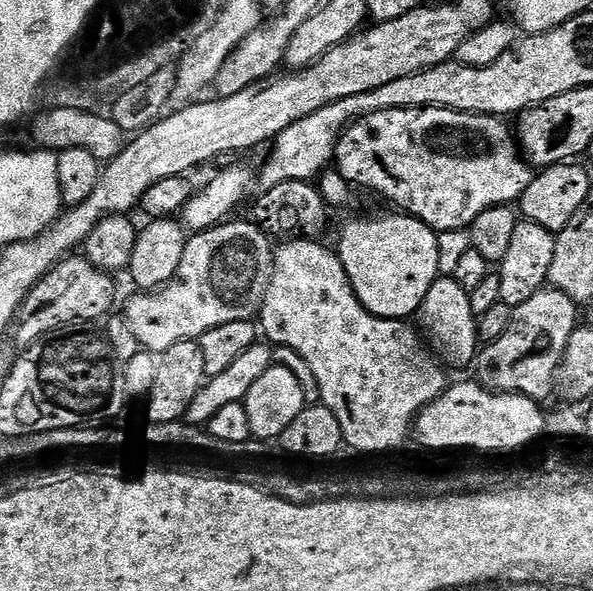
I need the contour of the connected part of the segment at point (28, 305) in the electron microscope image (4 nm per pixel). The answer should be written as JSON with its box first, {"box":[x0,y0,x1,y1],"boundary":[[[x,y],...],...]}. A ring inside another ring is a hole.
{"box":[16,253,115,345],"boundary":[[[74,253],[69,257],[61,259],[58,264],[46,274],[42,280],[28,293],[28,297],[18,309],[16,323],[18,327],[18,339],[22,345],[29,345],[45,335],[48,331],[53,331],[59,325],[74,325],[77,319],[98,319],[111,314],[110,306],[114,303],[114,279],[115,276],[109,271],[101,271],[92,261],[88,261],[81,254]]]}

